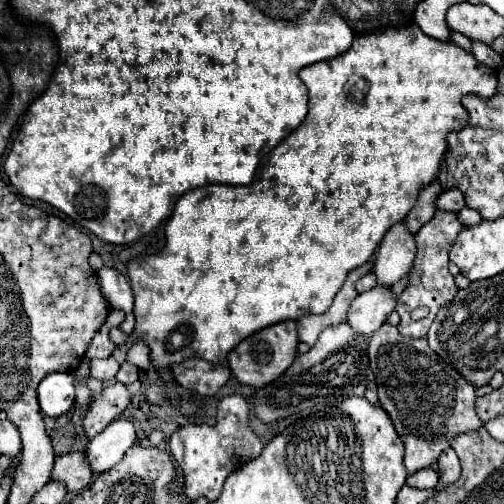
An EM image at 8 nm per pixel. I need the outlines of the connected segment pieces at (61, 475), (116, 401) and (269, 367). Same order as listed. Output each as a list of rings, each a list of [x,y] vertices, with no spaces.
[[[66,453],[56,455],[50,477],[64,483],[68,491],[82,491],[92,481],[92,471],[84,461],[84,453]]]
[[[116,383],[116,385],[104,387],[100,395],[94,395],[94,401],[86,411],[86,417],[82,423],[84,433],[90,439],[96,437],[100,431],[106,429],[106,425],[114,421],[116,415],[120,415],[130,405],[130,401],[132,399],[130,399],[130,393],[126,391],[126,385]]]
[[[282,321],[282,323],[276,323],[268,329],[262,329],[254,335],[250,335],[248,339],[244,339],[228,355],[228,365],[240,385],[258,389],[258,387],[272,383],[276,377],[280,377],[292,365],[292,361],[296,359],[296,347],[298,347],[296,321]]]

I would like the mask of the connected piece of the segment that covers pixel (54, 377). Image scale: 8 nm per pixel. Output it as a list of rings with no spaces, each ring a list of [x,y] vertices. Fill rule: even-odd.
[[[50,373],[38,385],[38,399],[42,413],[60,417],[72,409],[76,395],[76,379],[72,373]]]

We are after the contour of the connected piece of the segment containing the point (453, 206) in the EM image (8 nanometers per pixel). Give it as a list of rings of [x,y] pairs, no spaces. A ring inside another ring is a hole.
[[[448,189],[444,191],[438,199],[436,199],[436,207],[438,209],[444,209],[444,211],[454,211],[458,213],[460,209],[466,207],[464,203],[464,193],[460,189]]]

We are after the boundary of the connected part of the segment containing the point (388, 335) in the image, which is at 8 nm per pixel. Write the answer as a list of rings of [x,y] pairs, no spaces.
[[[384,323],[372,335],[368,357],[378,385],[380,407],[390,415],[404,443],[404,465],[408,473],[430,467],[450,447],[456,433],[484,425],[474,411],[478,389],[452,365],[440,361],[426,339],[404,337],[398,333],[398,327]]]

